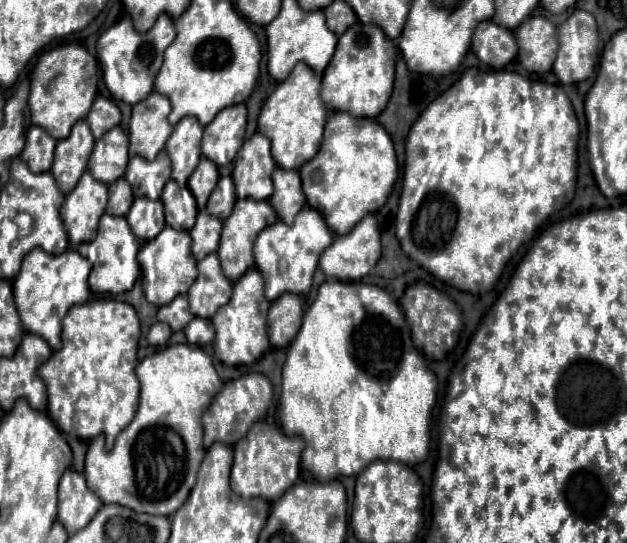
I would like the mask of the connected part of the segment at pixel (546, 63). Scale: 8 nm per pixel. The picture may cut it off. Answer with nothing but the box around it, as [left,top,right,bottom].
[515,17,557,73]

